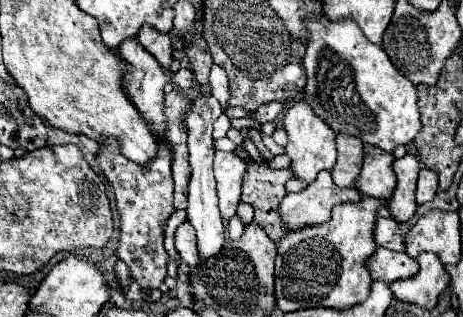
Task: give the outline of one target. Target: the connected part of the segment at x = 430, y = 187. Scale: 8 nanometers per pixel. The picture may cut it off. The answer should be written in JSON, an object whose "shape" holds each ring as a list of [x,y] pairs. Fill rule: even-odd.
{"shape":[[[421,169],[419,171],[419,181],[417,181],[417,203],[427,203],[435,197],[435,193],[439,191],[439,179],[437,173],[433,173],[431,169]]]}

